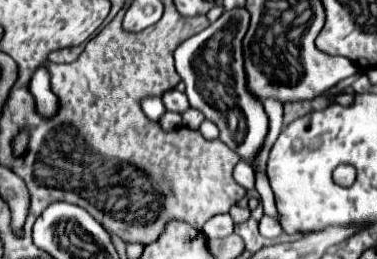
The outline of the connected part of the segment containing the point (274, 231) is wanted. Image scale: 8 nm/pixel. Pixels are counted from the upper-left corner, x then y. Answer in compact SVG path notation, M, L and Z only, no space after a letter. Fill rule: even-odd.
M264 215L264 217L260 219L260 235L262 235L262 237L266 237L266 239L274 239L274 237L282 235L280 223L278 223L274 217Z

